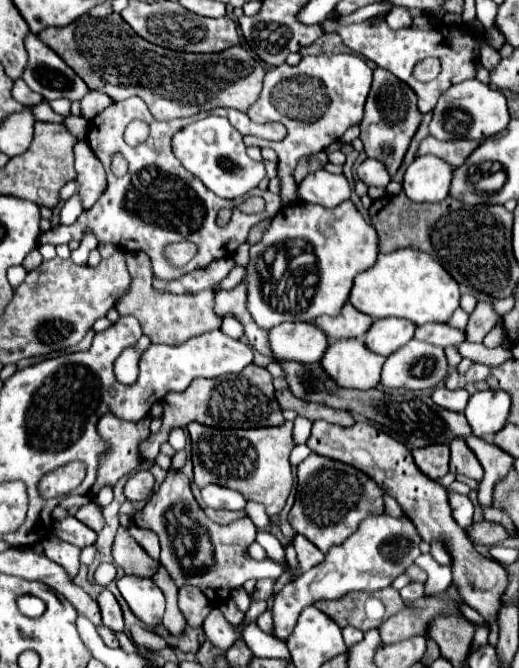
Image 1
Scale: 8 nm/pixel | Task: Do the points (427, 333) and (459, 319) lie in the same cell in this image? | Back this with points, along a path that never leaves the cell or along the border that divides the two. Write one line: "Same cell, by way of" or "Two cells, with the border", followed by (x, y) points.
Two cells, with the border (447, 323), (451, 328), (456, 328), (457, 330), (464, 331)

